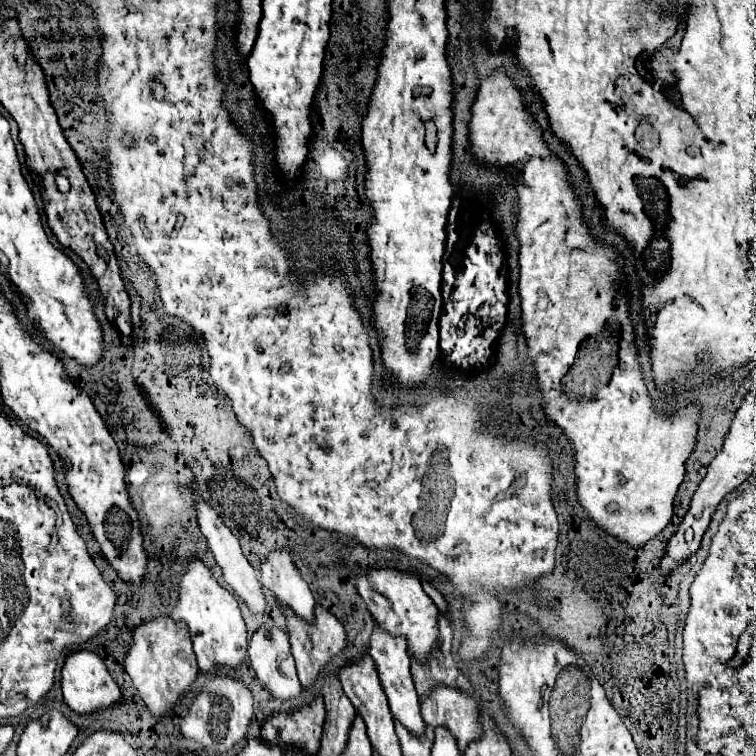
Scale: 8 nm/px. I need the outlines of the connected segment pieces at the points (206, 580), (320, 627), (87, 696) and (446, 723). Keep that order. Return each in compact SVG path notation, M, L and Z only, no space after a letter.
M191 559L187 563L187 571L179 581L179 595L171 617L189 625L189 637L201 671L211 671L217 665L237 667L247 657L247 629L237 597L213 579L211 569L201 559Z
M279 603L279 609L281 609L281 615L287 621L287 629L289 629L289 637L291 637L291 653L293 653L295 663L297 663L297 671L299 671L301 685L303 687L309 687L317 679L319 671L327 665L327 661L331 661L347 645L345 629L321 605L315 605L315 619L311 623L307 623L305 619L299 619L293 611L289 611L289 607L283 607L281 603Z
M87 649L67 655L63 671L61 671L61 687L63 687L65 703L77 713L91 713L101 707L109 707L109 705L115 705L121 701L121 691L119 691L117 683L113 681L113 677L109 675L107 665L103 663L103 659L97 653L87 651Z
M435 687L421 701L421 715L431 727L447 727L455 735L461 751L481 735L477 701L455 687Z

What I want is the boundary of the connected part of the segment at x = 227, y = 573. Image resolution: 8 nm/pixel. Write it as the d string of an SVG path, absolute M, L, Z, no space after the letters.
M201 497L195 501L195 509L197 509L197 521L199 521L199 527L201 527L201 533L203 533L203 537L207 539L209 549L211 549L215 561L217 561L219 567L223 569L225 583L233 589L235 595L239 595L239 597L249 605L251 611L255 611L255 613L265 611L267 601L265 601L263 585L259 583L257 571L255 571L255 569L251 567L251 563L245 559L245 555L243 555L243 551L241 551L241 547L239 547L239 539L231 533L231 529L223 523L223 519L221 519Z

